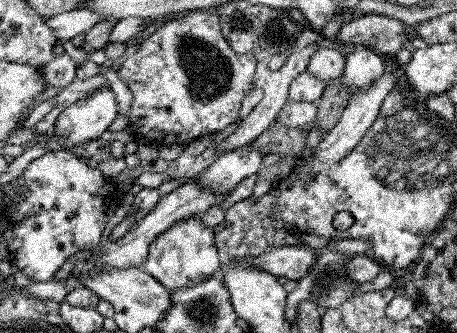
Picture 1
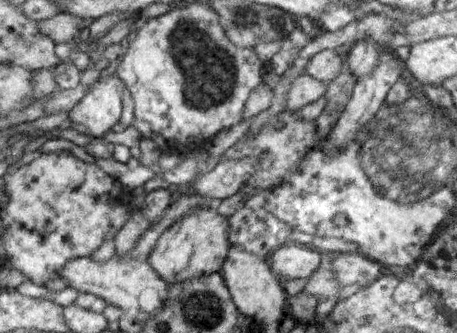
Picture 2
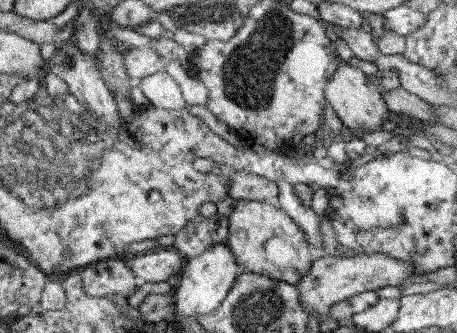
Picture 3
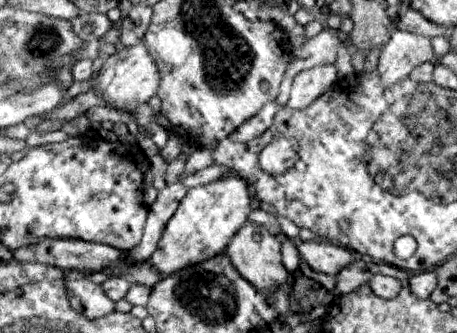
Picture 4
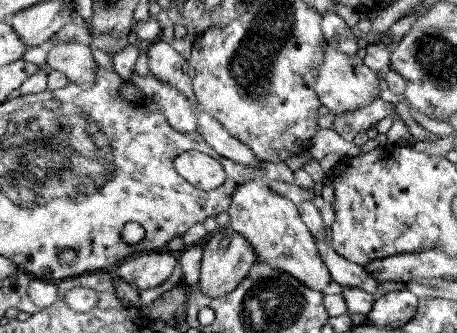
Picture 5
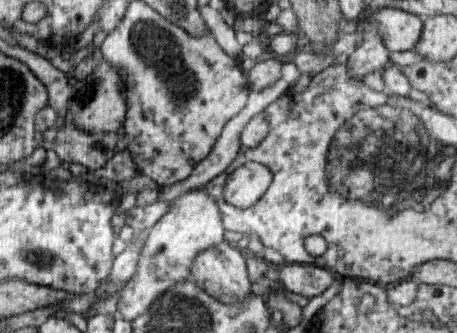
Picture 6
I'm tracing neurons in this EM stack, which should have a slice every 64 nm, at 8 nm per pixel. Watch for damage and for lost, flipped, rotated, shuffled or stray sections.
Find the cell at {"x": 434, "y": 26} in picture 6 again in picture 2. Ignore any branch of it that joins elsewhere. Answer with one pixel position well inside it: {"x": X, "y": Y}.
{"x": 431, "y": 64}

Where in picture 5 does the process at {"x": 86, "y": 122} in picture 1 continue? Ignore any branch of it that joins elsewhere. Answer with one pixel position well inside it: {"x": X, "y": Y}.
{"x": 345, "y": 83}

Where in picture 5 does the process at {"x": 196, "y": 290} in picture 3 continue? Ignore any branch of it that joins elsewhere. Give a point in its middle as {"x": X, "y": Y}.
{"x": 227, "y": 259}

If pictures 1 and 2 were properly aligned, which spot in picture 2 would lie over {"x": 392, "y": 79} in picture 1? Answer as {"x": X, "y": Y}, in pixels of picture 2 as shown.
{"x": 392, "y": 75}

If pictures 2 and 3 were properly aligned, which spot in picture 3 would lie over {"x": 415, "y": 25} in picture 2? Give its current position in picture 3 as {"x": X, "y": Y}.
{"x": 36, "y": 24}

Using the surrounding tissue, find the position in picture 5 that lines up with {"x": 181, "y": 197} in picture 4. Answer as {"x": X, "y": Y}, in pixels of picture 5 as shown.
{"x": 298, "y": 210}

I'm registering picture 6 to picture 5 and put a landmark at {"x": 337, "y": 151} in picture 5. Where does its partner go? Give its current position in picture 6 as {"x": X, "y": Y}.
{"x": 106, "y": 178}

